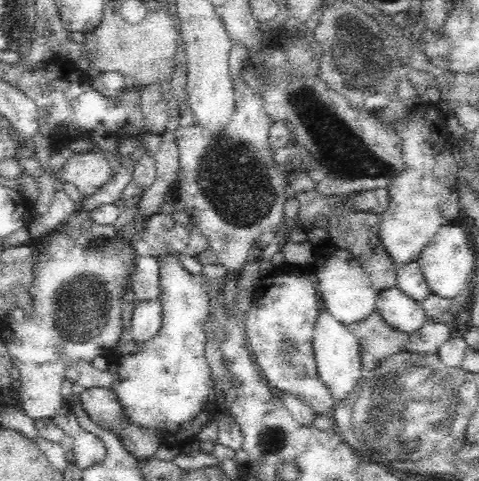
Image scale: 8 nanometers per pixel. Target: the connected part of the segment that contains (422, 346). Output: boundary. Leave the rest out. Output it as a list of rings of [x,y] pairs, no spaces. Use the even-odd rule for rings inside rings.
[[[427,321],[416,332],[409,334],[404,349],[416,354],[434,354],[450,338],[452,327],[438,321]]]

